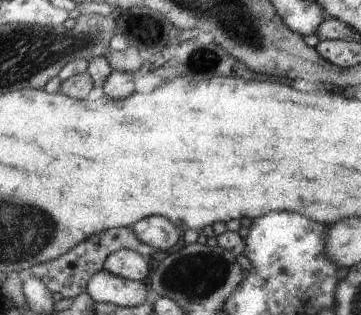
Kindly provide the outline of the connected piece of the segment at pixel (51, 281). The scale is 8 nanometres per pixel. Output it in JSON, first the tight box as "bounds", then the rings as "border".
{"bounds":[29,228,157,298],"border":[[[112,228],[105,232],[97,233],[93,238],[83,241],[77,248],[64,254],[58,259],[35,265],[29,270],[36,277],[42,279],[52,293],[59,293],[63,298],[77,298],[79,295],[88,292],[87,287],[90,280],[104,269],[106,260],[111,253],[121,249],[133,249],[145,257],[150,257],[157,250],[138,241],[137,235],[131,228]]]}

